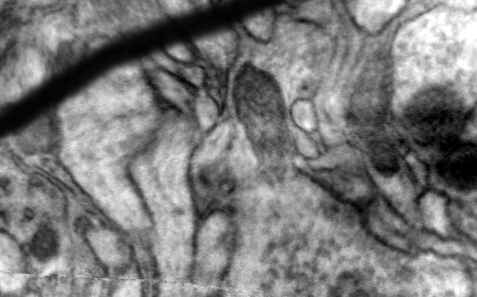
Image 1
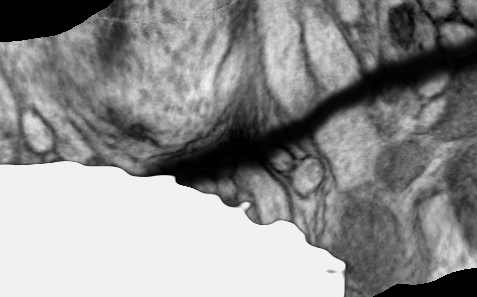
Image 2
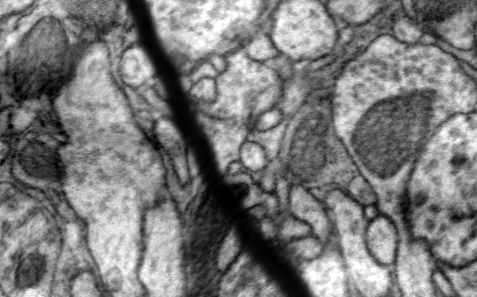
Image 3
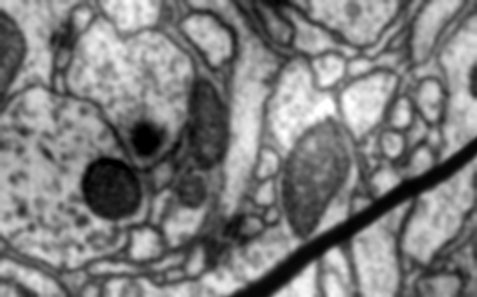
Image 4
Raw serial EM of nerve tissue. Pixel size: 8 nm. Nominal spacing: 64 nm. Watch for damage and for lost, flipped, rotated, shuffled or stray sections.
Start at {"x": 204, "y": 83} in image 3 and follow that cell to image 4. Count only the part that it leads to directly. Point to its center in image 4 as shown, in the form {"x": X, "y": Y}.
{"x": 329, "y": 68}

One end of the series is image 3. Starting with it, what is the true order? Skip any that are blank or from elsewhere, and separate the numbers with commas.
3, 2, 1, 4

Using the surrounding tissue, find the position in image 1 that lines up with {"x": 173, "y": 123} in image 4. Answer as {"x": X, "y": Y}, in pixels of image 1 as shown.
{"x": 408, "y": 97}

